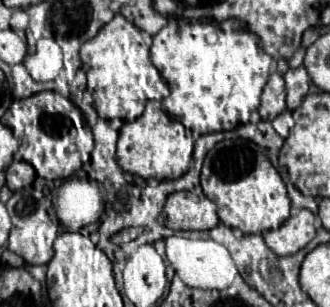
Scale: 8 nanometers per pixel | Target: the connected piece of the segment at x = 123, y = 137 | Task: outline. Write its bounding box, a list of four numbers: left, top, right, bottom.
[116,100,194,180]

